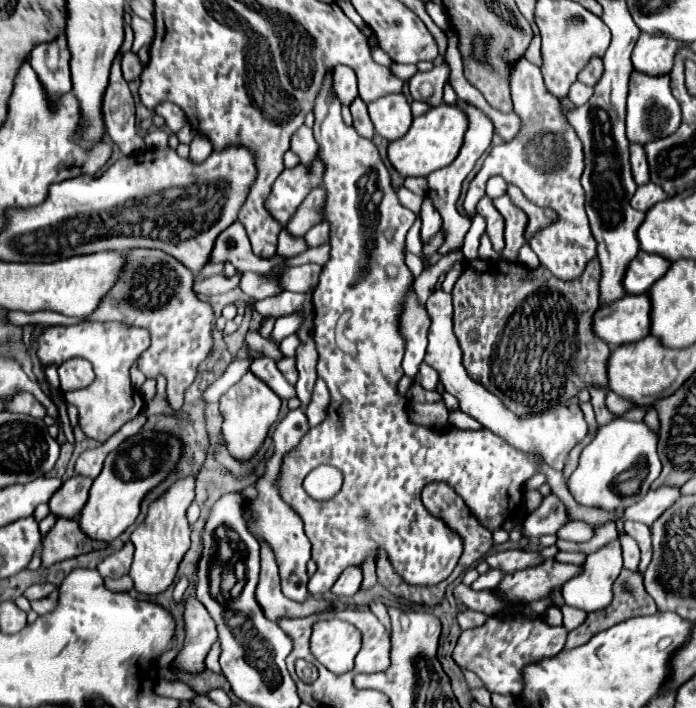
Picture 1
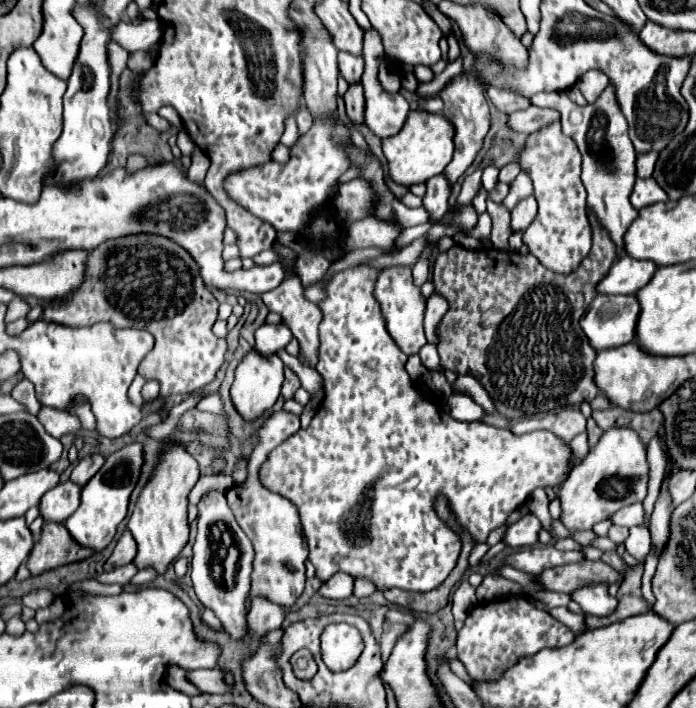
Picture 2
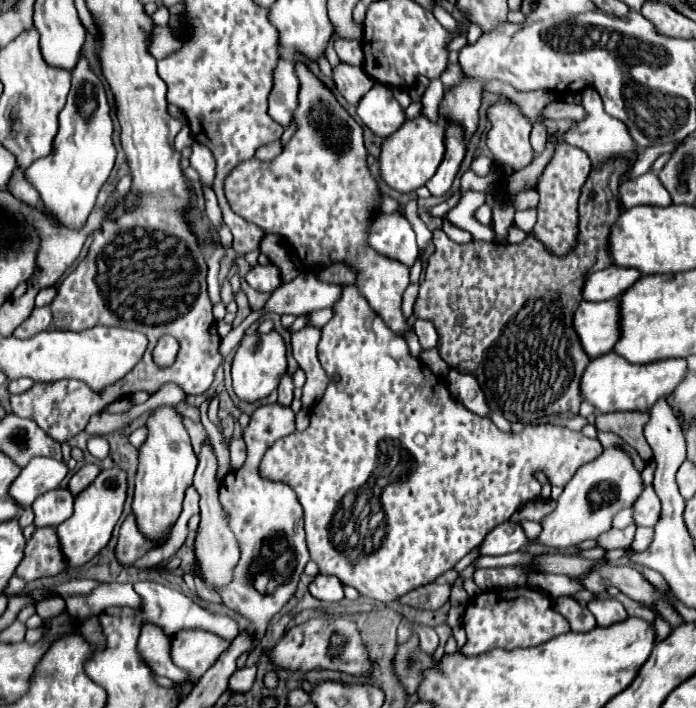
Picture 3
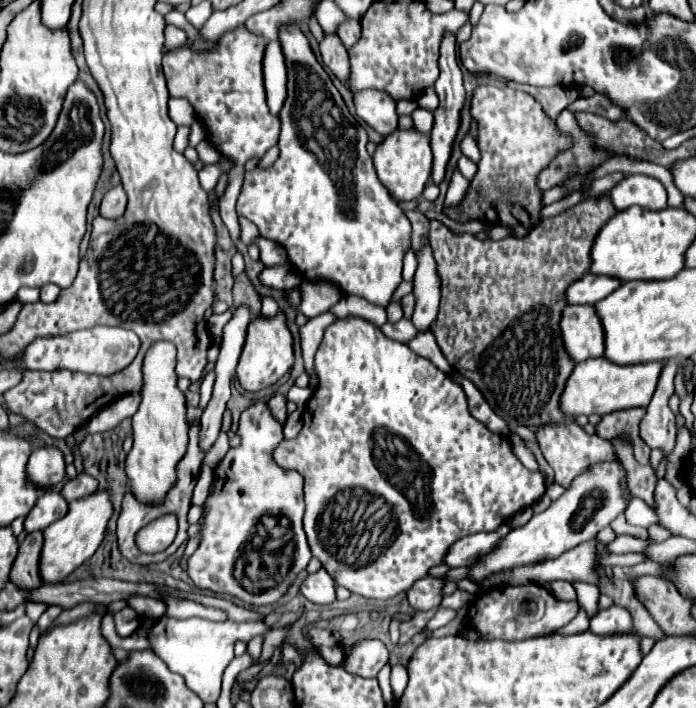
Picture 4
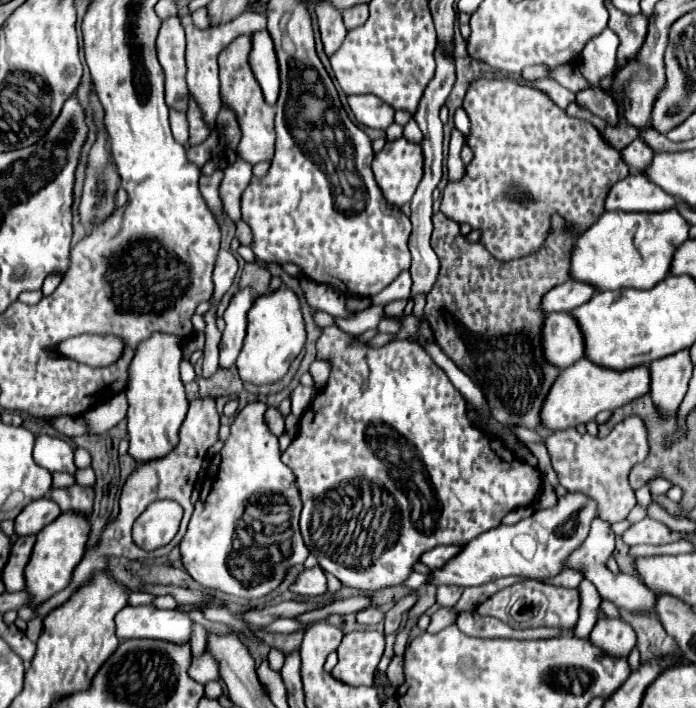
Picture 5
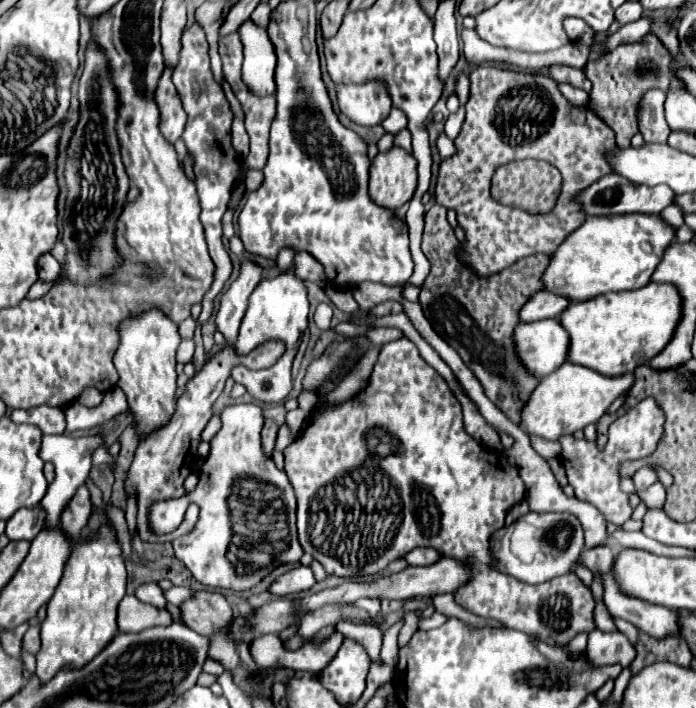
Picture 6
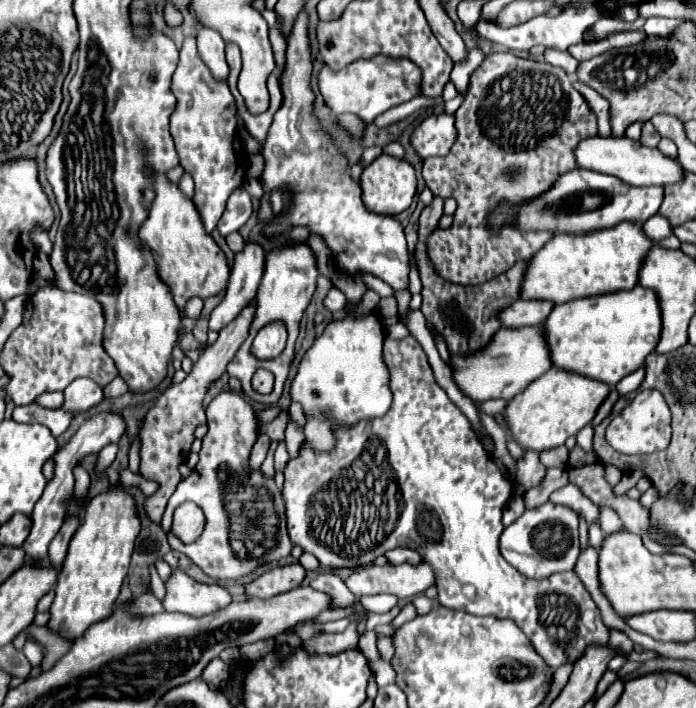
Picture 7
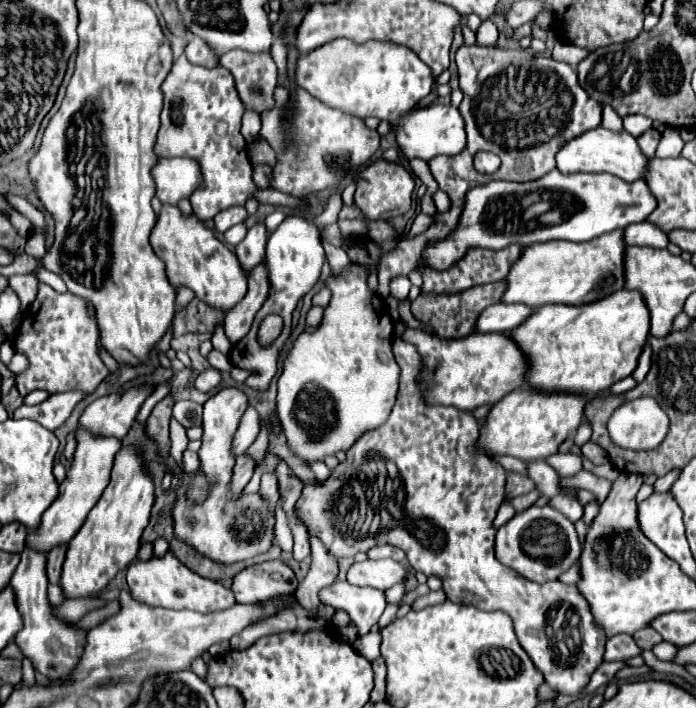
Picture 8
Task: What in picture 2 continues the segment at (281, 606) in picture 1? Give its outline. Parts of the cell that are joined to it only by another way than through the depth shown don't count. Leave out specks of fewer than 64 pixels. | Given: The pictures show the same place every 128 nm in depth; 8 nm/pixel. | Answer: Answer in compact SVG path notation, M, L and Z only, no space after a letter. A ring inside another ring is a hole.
M256 598L248 610L248 630L252 638L262 638L266 632L278 630L284 620L284 610L270 600Z

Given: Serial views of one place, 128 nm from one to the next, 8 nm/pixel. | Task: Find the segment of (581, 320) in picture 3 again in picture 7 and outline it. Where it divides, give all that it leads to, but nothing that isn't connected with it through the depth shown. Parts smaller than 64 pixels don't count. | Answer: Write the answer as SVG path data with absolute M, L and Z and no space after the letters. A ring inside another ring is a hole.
M526 326L526 328L500 328L488 346L480 348L472 354L450 354L450 364L456 364L452 368L452 378L460 392L468 396L472 402L486 402L494 398L510 400L516 396L516 392L522 392L532 380L548 372L552 366L548 348L544 344L542 328L540 326Z

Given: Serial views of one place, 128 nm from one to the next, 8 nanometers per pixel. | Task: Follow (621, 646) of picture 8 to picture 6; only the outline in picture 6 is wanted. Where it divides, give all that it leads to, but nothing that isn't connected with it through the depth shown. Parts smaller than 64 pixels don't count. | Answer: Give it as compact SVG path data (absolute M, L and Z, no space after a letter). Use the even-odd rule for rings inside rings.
M596 602L596 628L606 630L606 632L618 632L612 616L606 612L606 606Z

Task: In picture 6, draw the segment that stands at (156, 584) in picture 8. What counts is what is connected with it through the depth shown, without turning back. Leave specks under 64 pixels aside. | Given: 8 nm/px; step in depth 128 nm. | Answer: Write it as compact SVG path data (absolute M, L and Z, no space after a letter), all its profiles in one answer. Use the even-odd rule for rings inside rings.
M194 590L192 596L180 606L180 612L184 624L206 636L214 634L234 618L226 596L208 590Z

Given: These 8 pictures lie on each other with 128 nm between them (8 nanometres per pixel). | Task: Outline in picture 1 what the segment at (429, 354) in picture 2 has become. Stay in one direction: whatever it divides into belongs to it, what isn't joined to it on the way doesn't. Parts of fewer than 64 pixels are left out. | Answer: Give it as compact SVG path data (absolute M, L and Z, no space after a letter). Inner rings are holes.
M422 362L420 364L420 372L416 376L416 382L420 382L428 390L434 390L438 386L438 372L432 366L428 366L426 362Z

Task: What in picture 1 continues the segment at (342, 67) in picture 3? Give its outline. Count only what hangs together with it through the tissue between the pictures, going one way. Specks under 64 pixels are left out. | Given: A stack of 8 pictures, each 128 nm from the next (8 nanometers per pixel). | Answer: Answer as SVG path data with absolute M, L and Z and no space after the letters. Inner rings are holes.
M356 98L350 104L350 110L352 110L352 118L354 118L354 130L360 136L364 136L364 138L372 138L374 136L374 128L372 128L372 122L370 122L370 116L368 116L364 100Z

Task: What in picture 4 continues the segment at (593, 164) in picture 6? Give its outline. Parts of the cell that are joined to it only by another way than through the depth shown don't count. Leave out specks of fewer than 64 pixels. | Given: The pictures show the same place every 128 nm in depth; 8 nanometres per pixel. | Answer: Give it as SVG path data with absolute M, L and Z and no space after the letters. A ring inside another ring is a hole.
M476 86L470 114L478 122L478 172L462 202L446 206L444 214L462 224L472 220L500 224L506 226L514 238L524 238L540 222L540 212L544 208L538 174L560 152L572 146L572 136L558 130L556 120L552 120L530 94L512 88Z

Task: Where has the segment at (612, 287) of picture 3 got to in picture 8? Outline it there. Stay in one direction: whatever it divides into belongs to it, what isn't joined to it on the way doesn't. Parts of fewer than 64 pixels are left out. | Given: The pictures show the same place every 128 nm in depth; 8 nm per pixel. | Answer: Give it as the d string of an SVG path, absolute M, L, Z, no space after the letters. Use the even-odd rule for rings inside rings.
M492 304L480 314L474 330L480 334L484 332L508 334L512 328L520 326L530 314L532 310L524 308L524 304Z

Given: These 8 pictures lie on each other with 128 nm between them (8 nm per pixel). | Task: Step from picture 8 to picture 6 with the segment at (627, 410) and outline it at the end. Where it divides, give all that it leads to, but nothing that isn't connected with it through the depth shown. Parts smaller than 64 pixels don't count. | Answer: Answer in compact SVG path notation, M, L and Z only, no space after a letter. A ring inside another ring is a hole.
M648 396L610 424L608 444L602 452L596 448L594 442L576 440L574 436L564 436L564 440L560 442L562 444L560 462L566 470L570 486L576 492L576 498L596 506L602 512L602 516L616 526L622 526L626 520L630 520L634 508L628 502L628 494L620 490L618 466L624 460L638 460L638 458L650 456L658 448L664 436L664 420L666 416L658 406L658 402L652 396Z

